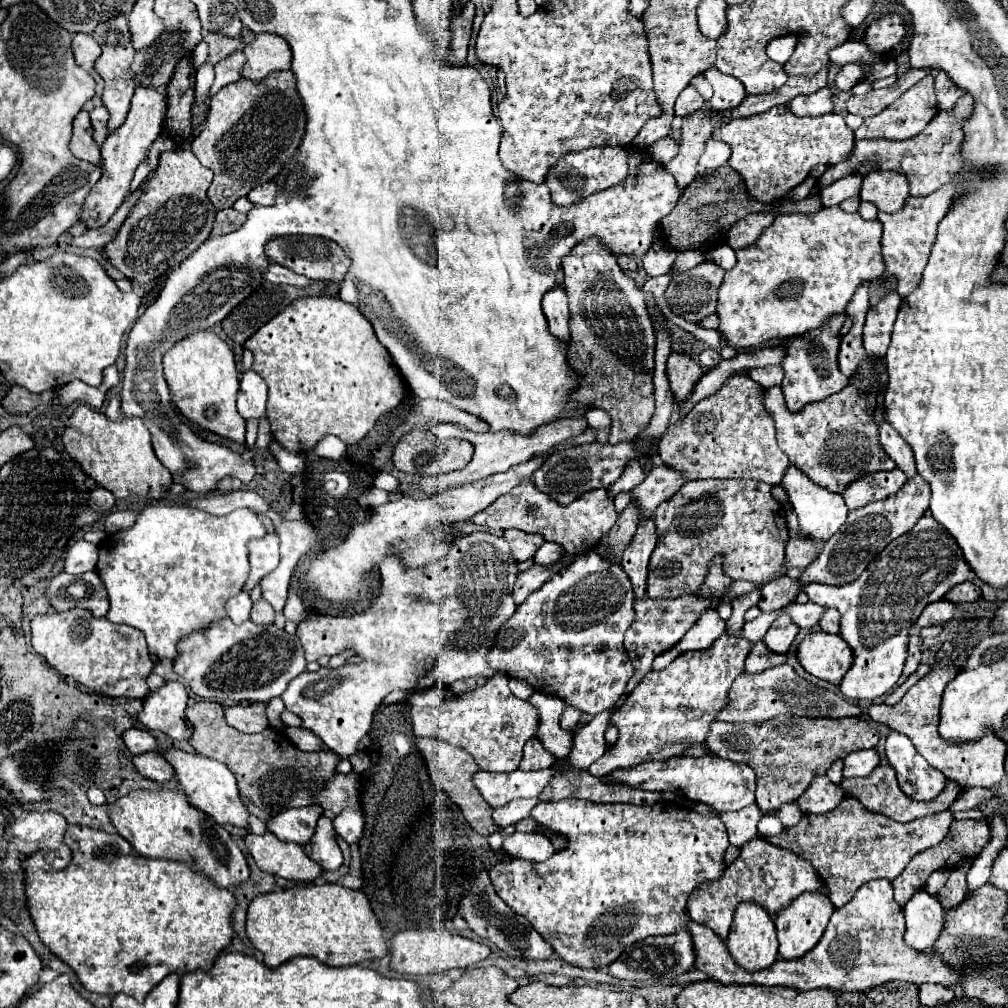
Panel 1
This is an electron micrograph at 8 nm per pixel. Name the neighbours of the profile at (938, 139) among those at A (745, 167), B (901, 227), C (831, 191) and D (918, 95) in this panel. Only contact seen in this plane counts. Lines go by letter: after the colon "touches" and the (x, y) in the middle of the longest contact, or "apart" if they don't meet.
A: touches (847, 156)
B: touches (932, 191)
C: touches (837, 179)
D: touches (902, 139)

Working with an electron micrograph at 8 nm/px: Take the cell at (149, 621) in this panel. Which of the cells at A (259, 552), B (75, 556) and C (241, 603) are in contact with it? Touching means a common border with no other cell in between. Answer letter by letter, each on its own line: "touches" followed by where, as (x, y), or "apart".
A: touches (248, 556)
B: touches (98, 557)
C: touches (227, 600)

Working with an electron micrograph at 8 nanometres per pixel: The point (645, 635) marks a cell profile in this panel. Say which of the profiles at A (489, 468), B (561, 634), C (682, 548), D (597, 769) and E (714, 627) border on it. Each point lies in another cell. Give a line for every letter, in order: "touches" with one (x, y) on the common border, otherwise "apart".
A: apart
B: touches (625, 646)
C: touches (671, 598)
D: touches (639, 681)
E: touches (682, 637)

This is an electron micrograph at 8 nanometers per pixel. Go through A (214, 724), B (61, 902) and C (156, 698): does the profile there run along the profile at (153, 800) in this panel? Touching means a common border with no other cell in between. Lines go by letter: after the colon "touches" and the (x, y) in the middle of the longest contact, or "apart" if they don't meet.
A: apart
B: touches (172, 859)
C: apart

